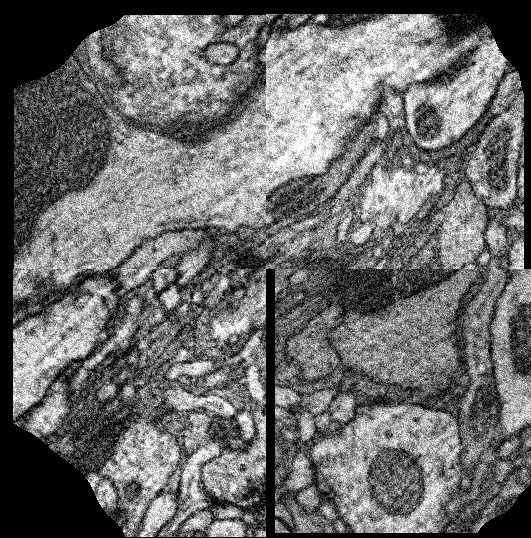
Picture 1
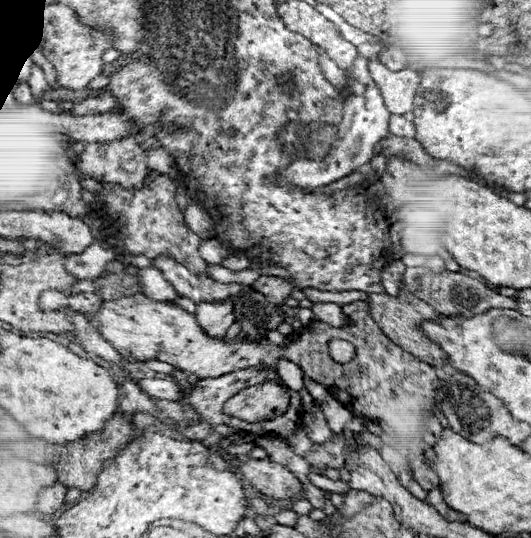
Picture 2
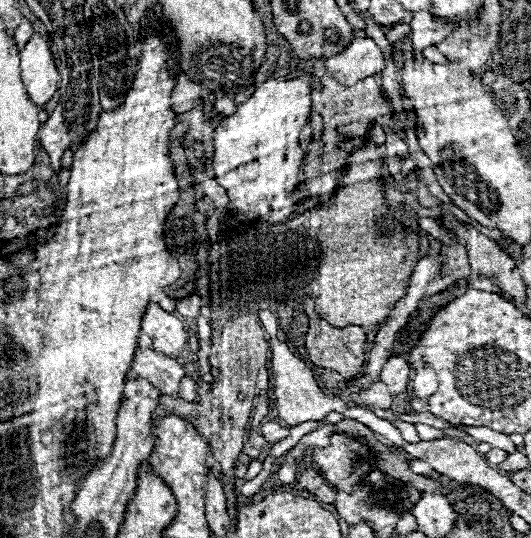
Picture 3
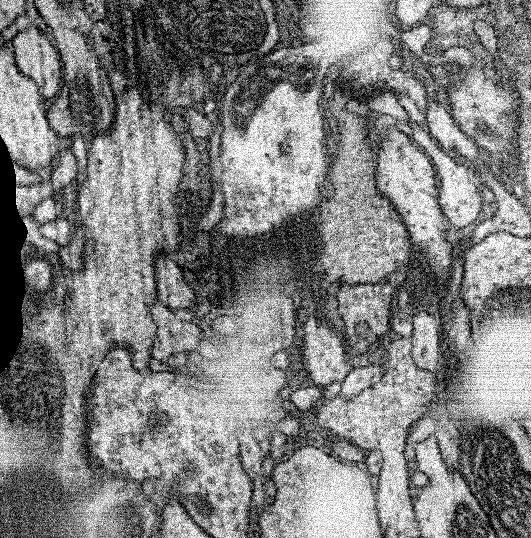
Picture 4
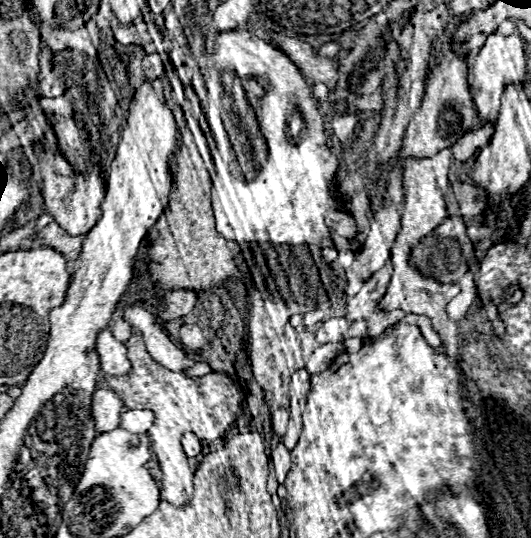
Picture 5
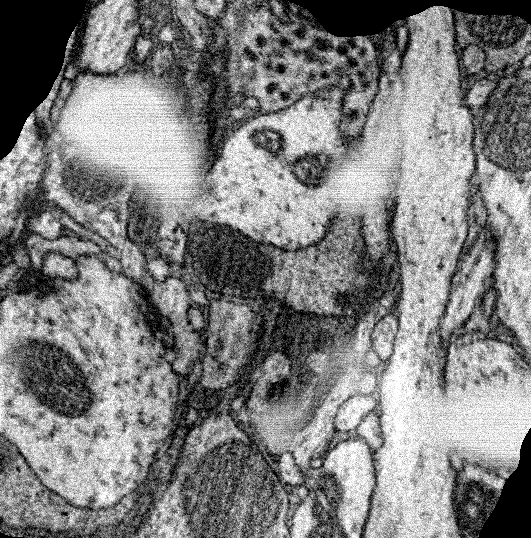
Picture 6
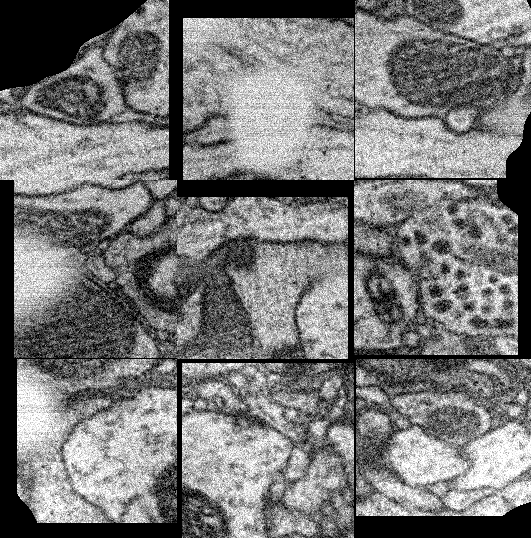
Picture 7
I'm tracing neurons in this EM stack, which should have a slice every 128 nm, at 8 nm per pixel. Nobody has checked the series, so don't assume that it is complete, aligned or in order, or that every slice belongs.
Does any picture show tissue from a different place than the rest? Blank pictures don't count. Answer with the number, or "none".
2

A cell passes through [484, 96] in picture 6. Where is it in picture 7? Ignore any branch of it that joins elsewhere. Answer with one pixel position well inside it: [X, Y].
[461, 120]

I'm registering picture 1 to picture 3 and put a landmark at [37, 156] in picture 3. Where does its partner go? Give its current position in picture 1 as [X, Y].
[246, 33]

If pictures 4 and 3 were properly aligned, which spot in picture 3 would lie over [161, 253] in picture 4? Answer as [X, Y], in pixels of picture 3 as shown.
[141, 278]

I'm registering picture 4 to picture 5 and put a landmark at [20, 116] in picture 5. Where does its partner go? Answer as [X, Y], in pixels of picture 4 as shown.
[525, 107]

